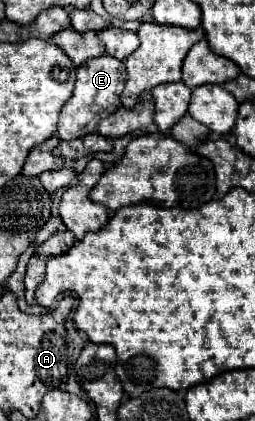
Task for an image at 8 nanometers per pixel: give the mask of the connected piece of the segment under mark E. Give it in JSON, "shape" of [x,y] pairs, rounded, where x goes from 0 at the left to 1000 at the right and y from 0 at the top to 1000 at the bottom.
{"shape":[[[404,128],[404,133],[380,133],[380,138],[325,147],[302,162],[286,228],[239,257],[224,323],[239,333],[294,333],[294,328],[325,328],[325,323],[373,314],[388,285],[427,276],[435,266],[451,266],[475,252],[467,228],[482,219],[482,204],[490,204],[490,157],[475,143],[459,143],[427,128]]]}

